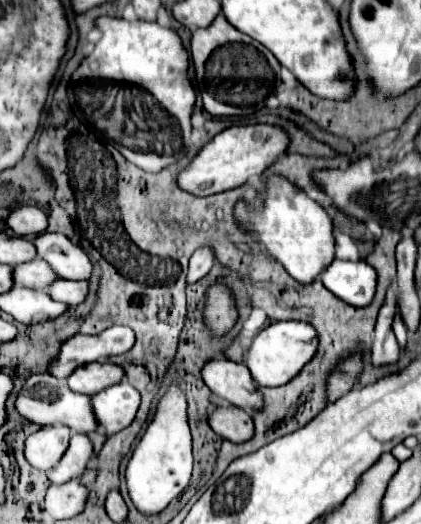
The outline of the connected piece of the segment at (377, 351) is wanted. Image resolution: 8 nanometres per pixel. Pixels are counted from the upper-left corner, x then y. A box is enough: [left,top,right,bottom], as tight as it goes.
[371,290,399,366]

